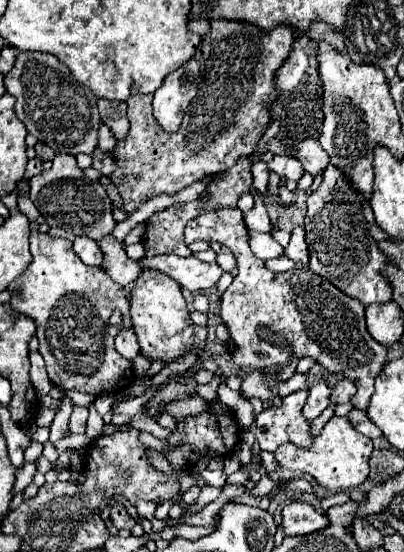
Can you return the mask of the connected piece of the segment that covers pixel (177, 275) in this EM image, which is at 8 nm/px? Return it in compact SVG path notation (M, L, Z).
M164 254L156 258L142 258L140 266L168 274L182 288L188 288L194 294L212 288L222 276L222 268L216 262L202 262L196 256L184 258L176 254Z

